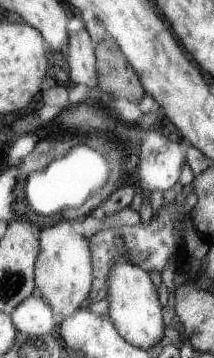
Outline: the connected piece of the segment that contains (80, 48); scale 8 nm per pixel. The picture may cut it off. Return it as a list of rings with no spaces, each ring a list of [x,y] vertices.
[[[82,31],[70,33],[67,41],[68,65],[70,79],[74,83],[84,83],[92,89],[98,86],[98,73],[96,73],[95,43],[88,33]]]

